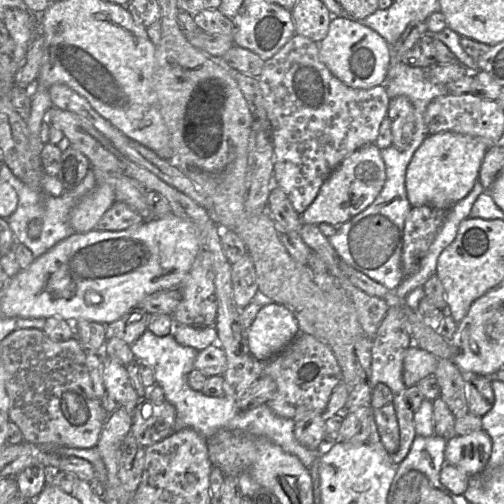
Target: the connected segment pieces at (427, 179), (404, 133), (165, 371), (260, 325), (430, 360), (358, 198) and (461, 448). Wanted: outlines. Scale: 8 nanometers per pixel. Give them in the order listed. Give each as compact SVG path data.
M455 132L429 135L414 153L406 171L406 192L412 207L430 206L449 210L465 198L478 180L479 170L488 150L480 138Z
M403 95L390 99L387 116L391 121L392 146L405 150L412 143L415 114L410 100Z
M147 329L130 346L130 349L136 361L151 368L156 385L159 385L164 390L165 401L175 407L175 432L191 428L203 438L208 439L219 429L225 428L239 435L263 437L279 445L285 452L297 456L308 469L312 466L317 457L317 451L305 448L295 439L295 420L275 414L266 404L242 411L239 409L237 401L232 398L227 396L210 397L201 391L193 390L189 386L188 374L194 369L194 361L199 353L195 348L178 344L172 334L159 337Z
M265 302L247 331L250 353L266 363L299 334L298 322L287 307Z
M411 345L403 360L403 382L405 386L412 387L421 379L433 375L438 363L438 358L433 354Z
M376 144L365 145L348 156L331 172L312 204L300 216L302 223L327 223L338 227L370 206L386 181L386 167Z
M482 429L450 438L447 440L444 454L446 464L453 465L471 476L485 468L491 451L491 438Z

